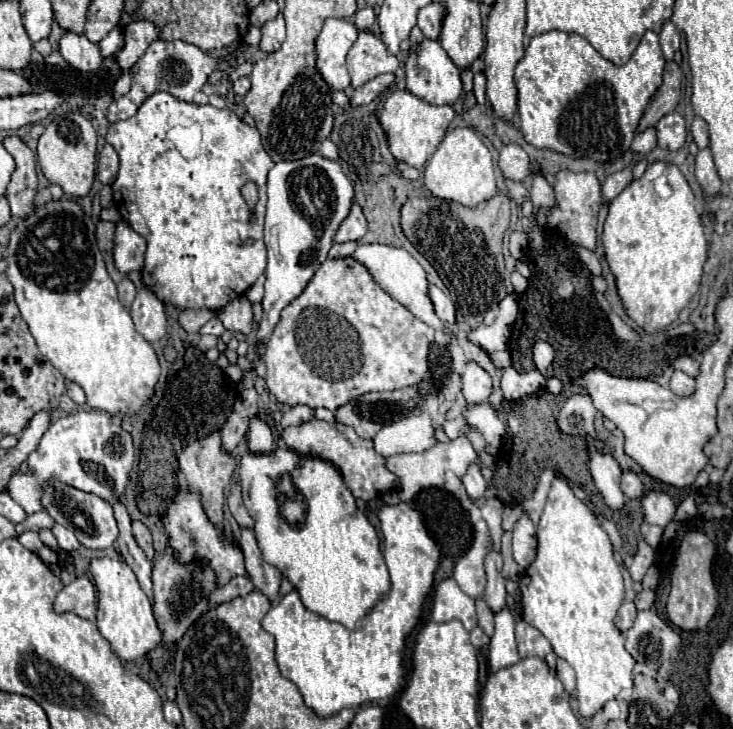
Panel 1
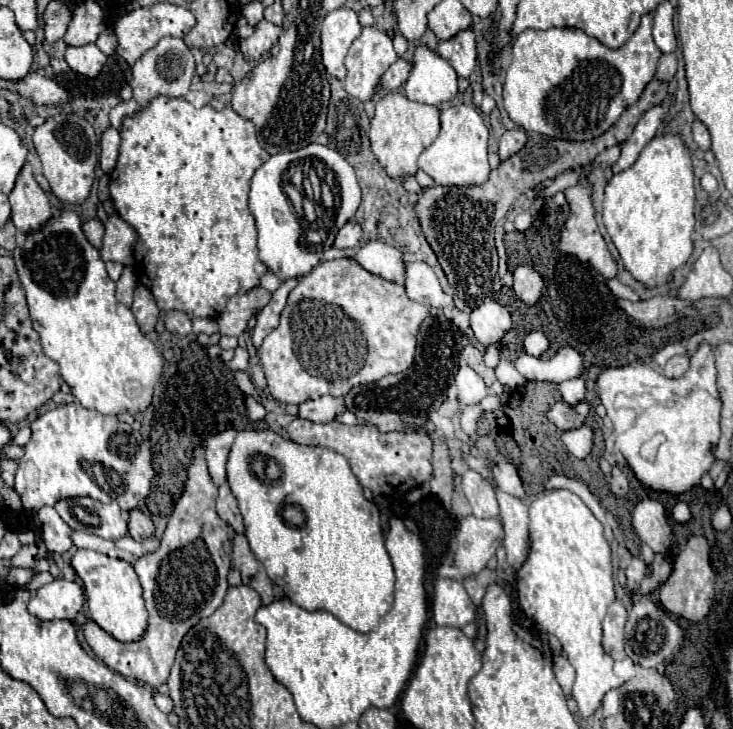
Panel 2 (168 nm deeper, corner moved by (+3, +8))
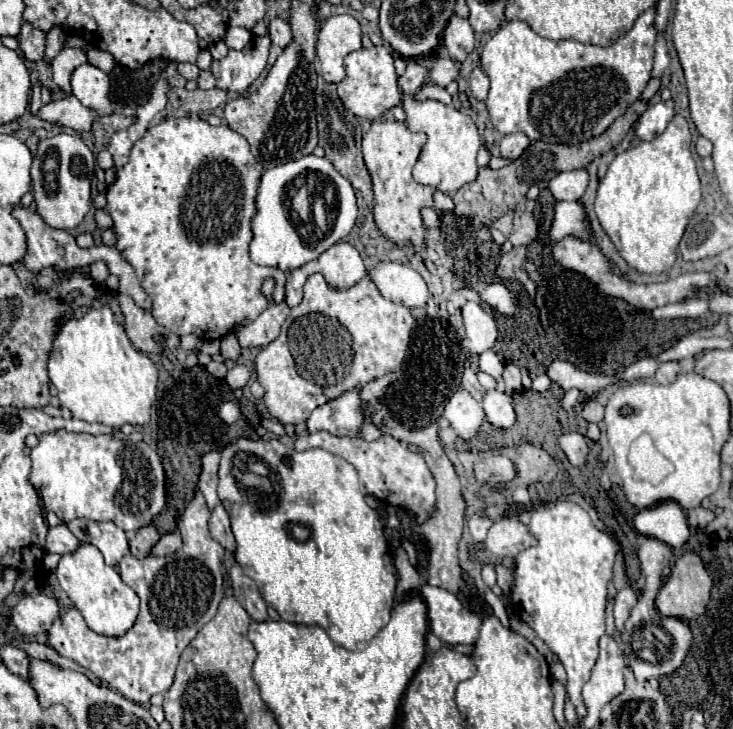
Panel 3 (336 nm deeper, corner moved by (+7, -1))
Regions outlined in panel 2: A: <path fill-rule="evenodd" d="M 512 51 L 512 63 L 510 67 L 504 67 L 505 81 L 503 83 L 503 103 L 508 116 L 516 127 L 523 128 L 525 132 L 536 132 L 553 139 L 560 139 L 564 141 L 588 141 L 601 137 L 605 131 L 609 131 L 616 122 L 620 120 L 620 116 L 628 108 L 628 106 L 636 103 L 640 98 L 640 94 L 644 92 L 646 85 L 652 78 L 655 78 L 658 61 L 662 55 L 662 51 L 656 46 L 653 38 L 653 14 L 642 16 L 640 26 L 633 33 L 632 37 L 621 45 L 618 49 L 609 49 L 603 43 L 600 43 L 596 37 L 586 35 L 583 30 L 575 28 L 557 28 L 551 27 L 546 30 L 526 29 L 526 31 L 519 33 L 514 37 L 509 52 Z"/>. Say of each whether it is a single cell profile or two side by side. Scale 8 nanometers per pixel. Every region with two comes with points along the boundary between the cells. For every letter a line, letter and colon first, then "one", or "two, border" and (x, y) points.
A: one

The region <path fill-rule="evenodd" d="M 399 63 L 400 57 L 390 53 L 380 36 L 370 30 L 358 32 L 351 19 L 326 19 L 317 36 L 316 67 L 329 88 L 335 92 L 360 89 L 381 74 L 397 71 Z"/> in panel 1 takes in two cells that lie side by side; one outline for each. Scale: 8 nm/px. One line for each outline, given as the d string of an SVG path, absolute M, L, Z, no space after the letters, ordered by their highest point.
M326 19L316 40L316 67L333 91L347 92L351 78L346 57L358 39L358 29L351 19Z
M370 30L358 32L358 39L346 57L350 89L360 89L381 74L394 73L399 63L400 57L390 53L380 36Z

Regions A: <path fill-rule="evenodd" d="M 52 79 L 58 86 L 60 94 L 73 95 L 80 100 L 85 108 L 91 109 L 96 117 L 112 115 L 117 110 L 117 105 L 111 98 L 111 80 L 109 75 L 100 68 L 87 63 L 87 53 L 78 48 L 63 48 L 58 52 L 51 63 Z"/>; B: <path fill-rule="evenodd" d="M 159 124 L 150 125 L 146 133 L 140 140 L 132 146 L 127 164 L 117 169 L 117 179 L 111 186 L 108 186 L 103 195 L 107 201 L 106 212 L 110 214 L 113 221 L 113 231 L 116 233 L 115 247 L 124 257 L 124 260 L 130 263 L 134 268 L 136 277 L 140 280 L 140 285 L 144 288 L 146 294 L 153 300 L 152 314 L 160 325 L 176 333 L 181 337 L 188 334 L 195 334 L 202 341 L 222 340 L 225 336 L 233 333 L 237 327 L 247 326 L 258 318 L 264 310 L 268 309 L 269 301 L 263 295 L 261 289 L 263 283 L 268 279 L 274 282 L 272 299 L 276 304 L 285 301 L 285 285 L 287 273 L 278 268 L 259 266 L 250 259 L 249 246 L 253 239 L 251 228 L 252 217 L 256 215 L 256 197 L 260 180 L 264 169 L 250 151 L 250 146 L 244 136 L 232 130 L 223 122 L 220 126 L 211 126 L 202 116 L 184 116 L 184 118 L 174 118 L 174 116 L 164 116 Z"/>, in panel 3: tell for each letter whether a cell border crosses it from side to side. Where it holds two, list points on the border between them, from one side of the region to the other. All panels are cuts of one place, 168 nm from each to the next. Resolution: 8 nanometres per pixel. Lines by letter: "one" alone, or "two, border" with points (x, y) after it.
A: two, border (86, 63), (82, 63), (70, 76), (70, 90), (72, 94)
B: one

